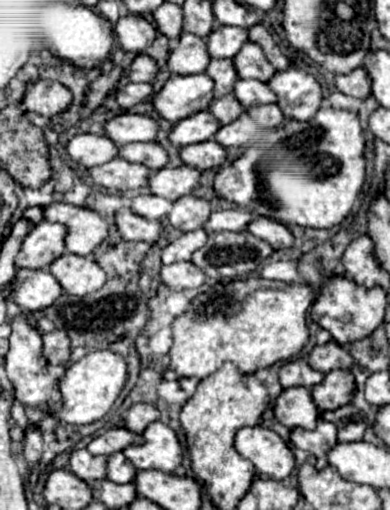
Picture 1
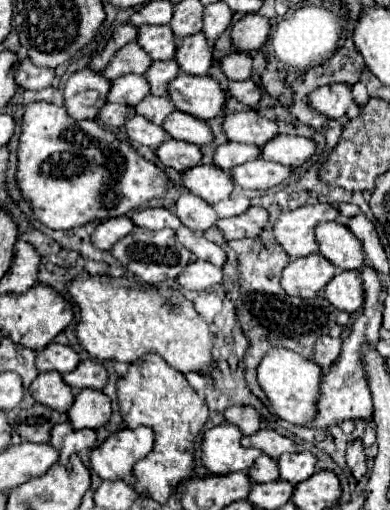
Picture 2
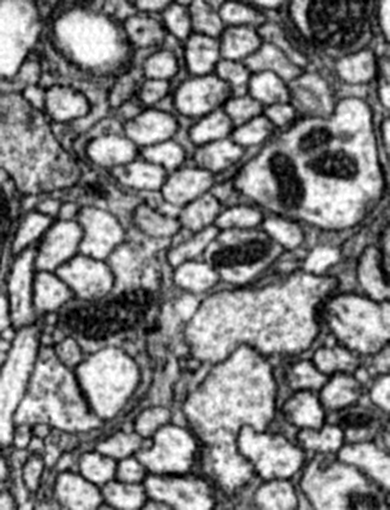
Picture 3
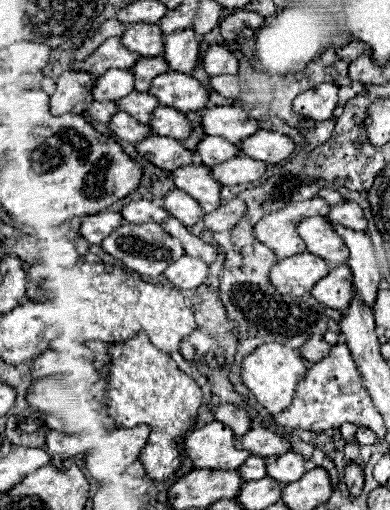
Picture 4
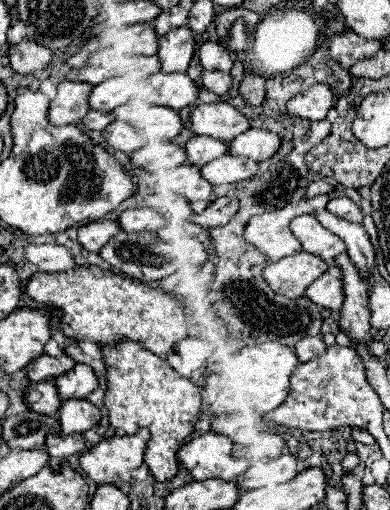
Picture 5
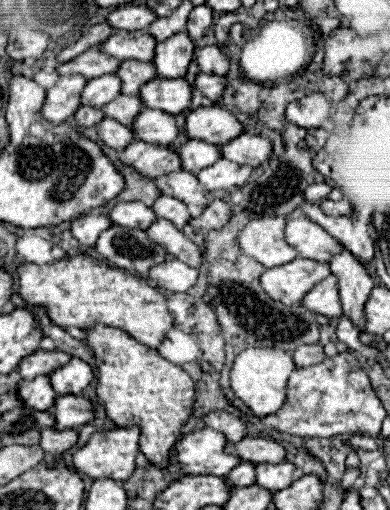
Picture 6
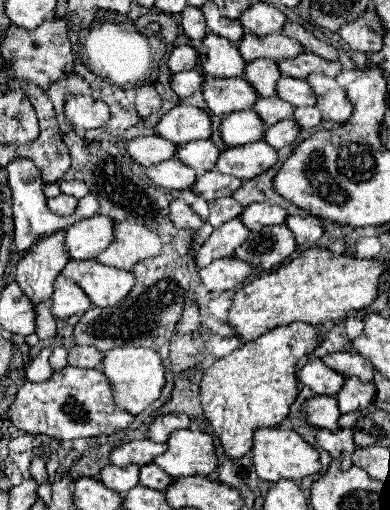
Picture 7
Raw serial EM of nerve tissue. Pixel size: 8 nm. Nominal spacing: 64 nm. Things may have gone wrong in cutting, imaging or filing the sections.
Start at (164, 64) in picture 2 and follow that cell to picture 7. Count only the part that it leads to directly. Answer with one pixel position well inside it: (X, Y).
(261, 75)

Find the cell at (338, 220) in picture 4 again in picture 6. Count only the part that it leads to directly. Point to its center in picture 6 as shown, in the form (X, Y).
(329, 207)

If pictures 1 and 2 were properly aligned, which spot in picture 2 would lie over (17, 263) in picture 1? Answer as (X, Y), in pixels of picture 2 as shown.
(372, 263)

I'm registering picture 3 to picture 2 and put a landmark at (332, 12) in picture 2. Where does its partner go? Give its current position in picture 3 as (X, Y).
(57, 12)

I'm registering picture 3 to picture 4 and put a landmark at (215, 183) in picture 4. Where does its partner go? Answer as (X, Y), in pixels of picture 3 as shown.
(173, 187)

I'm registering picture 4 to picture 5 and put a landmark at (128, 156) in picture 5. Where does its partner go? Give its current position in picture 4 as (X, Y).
(125, 147)

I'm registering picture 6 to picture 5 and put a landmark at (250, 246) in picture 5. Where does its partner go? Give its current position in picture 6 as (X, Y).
(252, 251)

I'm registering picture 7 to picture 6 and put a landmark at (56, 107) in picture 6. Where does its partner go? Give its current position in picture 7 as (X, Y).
(333, 107)

